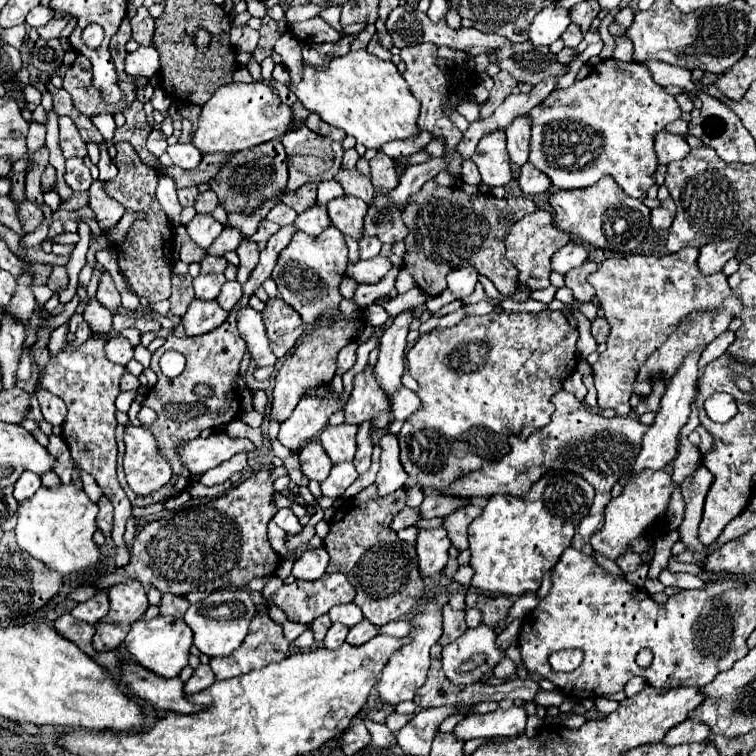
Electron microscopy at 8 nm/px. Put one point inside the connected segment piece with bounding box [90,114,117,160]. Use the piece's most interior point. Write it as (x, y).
(105, 123)

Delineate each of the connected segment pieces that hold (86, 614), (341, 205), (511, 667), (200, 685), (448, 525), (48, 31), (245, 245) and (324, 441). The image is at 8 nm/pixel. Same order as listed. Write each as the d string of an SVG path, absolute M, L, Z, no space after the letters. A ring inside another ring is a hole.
M97 592L97 594L95 594L93 598L89 598L87 602L77 604L77 606L71 610L71 616L75 616L77 620L95 624L95 622L101 620L107 612L109 612L109 598L107 598L105 592Z
M347 194L333 198L331 202L327 202L327 210L329 210L331 224L335 228L339 228L343 234L353 236L357 240L361 238L363 216L367 212L367 204L361 198L347 196Z
M503 658L503 660L493 668L493 676L495 676L495 678L505 678L505 676L511 676L511 674L515 674L515 672L517 672L517 666L515 666L515 662L509 660L509 658Z
M199 664L193 670L193 676L185 682L183 690L185 690L185 694L197 694L197 692L209 688L213 682L215 682L215 674L211 672L211 668L205 664Z
M467 504L467 508L457 508L457 512L451 512L449 516L443 516L443 526L449 534L449 540L453 542L455 548L465 550L469 546L467 542L467 528L469 524L481 516L483 508L475 504Z
M61 18L61 20L51 20L47 26L43 26L43 28L39 28L37 32L39 32L39 36L41 38L59 38L59 34L61 34L61 30L67 26L67 18Z
M243 240L237 248L237 254L239 254L239 266L237 266L237 282L239 284L245 284L247 278L251 276L253 268L257 266L257 260L259 260L259 250L257 250L257 244L251 242L251 240Z
M349 424L327 426L321 432L321 436L319 436L321 446L325 448L325 452L333 460L333 464L353 462L353 456L357 450L355 434L357 434L357 426L349 426Z

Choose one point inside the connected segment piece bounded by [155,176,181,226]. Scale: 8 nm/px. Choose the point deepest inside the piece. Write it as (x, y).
(166, 194)

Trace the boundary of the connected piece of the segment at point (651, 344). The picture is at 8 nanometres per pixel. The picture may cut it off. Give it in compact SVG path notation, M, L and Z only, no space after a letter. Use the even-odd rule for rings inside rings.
M683 248L681 252L667 256L625 254L605 260L599 270L589 276L589 284L597 290L605 318L611 324L607 348L593 364L597 406L601 410L611 408L619 416L631 412L629 398L639 368L649 352L669 336L671 328L689 314L723 306L735 316L741 316L741 300L729 288L727 276L723 272L703 276L697 268L697 256L697 248Z

